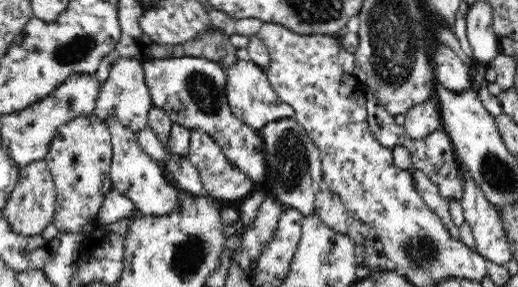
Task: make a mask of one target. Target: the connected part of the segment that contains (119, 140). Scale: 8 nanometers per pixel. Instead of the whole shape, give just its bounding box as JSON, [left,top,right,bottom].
[102,116,178,215]

